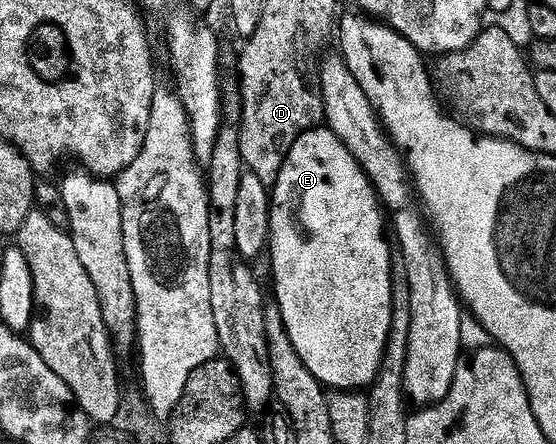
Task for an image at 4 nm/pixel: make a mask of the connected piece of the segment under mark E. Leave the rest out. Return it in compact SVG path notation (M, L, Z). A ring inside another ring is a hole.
M314 128L303 132L303 136L299 136L299 140L295 140L295 144L291 148L291 152L287 152L283 168L277 177L277 183L271 188L271 201L273 207L269 215L271 216L271 232L269 233L269 244L267 247L267 258L273 261L273 286L277 289L275 301L279 304L279 308L283 312L283 324L287 324L287 336L291 336L291 344L295 344L295 352L299 352L299 360L303 360L303 364L307 364L307 372L311 372L311 376L315 376L315 380L319 380L321 385L333 392L361 392L373 385L373 381L377 379L377 373L381 371L381 361L385 359L385 345L389 342L389 333L391 332L391 320L393 319L393 275L395 267L393 267L393 258L395 262L395 254L389 251L389 242L385 239L385 226L387 230L387 218L383 213L381 200L377 196L377 191L373 189L373 183L369 181L367 175L363 172L363 168L355 160L355 156L351 156L351 152L347 152L347 144L343 144L343 140L339 140L339 136L335 136L335 132L331 132L328 128Z

